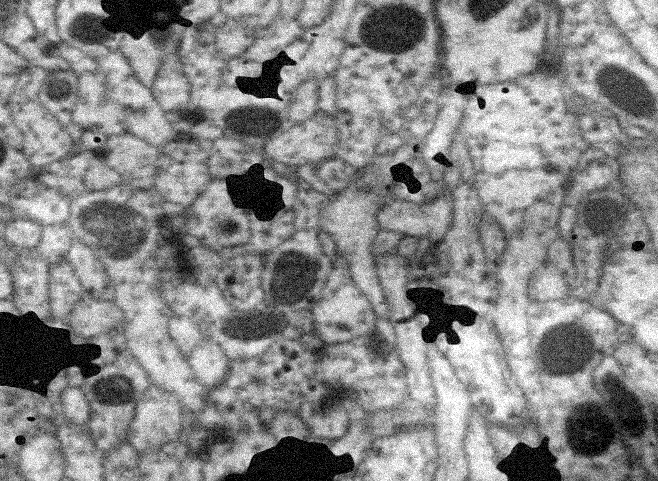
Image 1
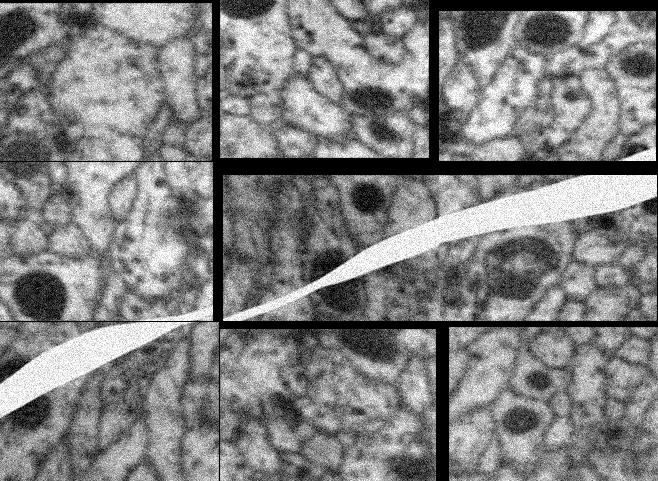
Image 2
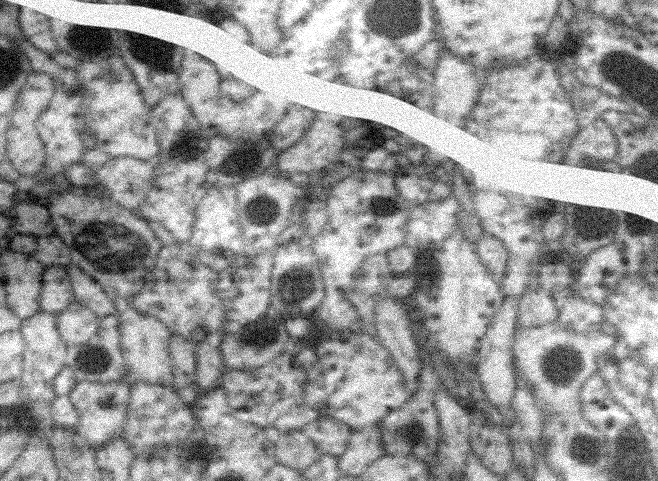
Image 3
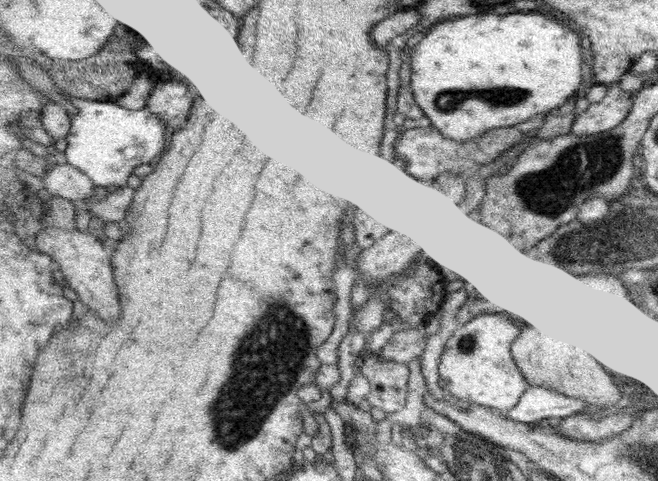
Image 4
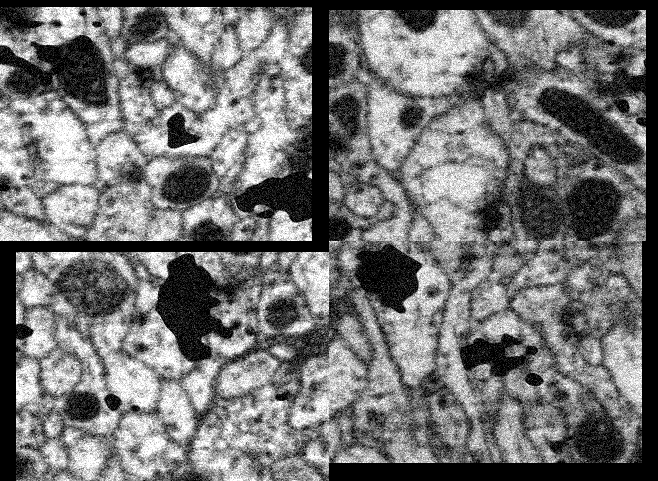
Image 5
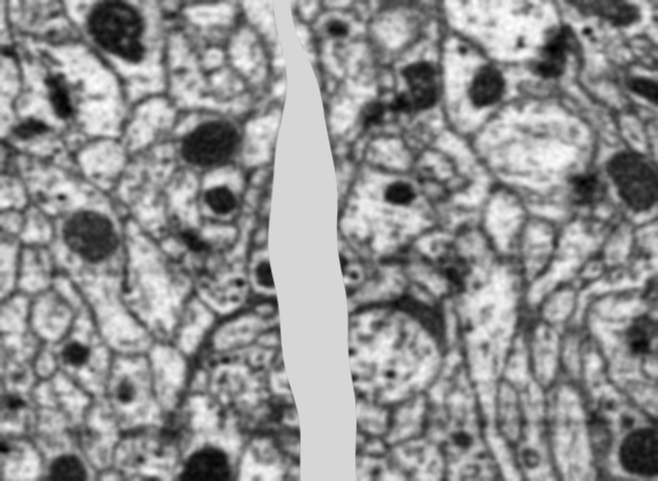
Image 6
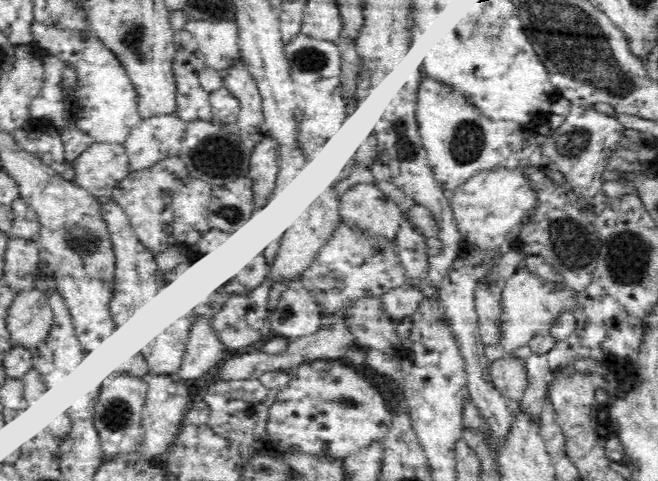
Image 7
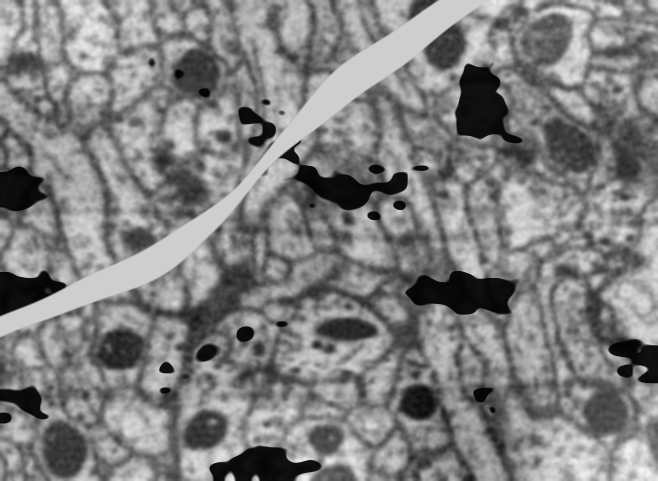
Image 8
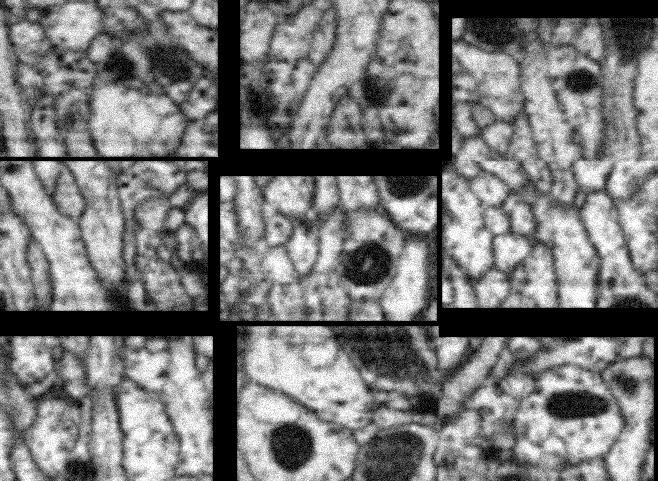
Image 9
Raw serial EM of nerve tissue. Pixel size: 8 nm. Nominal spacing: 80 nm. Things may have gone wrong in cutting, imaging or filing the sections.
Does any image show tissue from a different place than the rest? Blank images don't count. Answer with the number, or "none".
4

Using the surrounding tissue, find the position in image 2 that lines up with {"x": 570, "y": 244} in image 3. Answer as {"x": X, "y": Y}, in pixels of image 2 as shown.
{"x": 44, "y": 182}

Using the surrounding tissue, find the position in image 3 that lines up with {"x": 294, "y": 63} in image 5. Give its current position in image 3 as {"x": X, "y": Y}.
{"x": 368, "y": 17}

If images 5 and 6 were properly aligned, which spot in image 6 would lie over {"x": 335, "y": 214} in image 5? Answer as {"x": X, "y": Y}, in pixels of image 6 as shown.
{"x": 399, "y": 179}

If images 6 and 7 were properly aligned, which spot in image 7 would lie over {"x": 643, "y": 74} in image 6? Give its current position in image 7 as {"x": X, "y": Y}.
{"x": 623, "y": 143}

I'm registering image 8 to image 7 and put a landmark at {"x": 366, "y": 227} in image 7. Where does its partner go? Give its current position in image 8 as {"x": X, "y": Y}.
{"x": 346, "y": 136}

